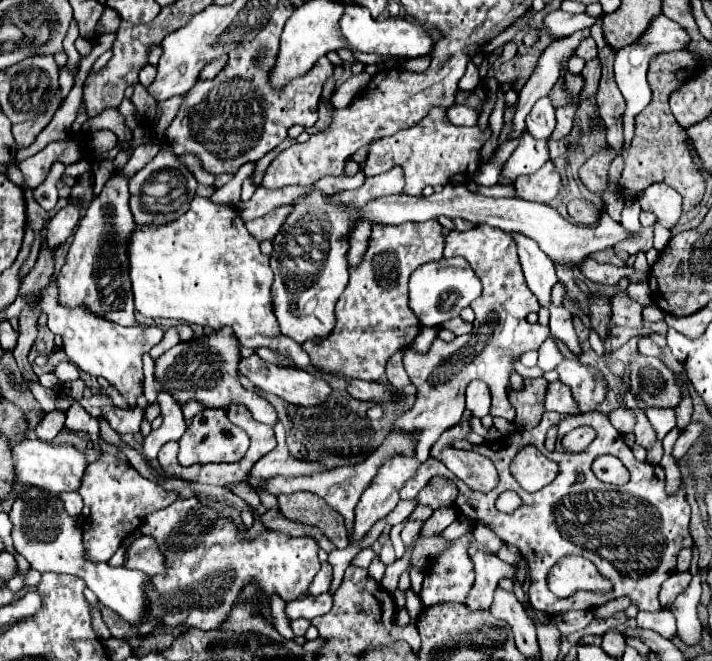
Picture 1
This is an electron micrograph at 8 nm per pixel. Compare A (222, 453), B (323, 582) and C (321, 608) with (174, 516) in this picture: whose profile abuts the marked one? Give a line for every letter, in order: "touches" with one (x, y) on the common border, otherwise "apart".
A: apart
B: touches (313, 579)
C: touches (296, 597)

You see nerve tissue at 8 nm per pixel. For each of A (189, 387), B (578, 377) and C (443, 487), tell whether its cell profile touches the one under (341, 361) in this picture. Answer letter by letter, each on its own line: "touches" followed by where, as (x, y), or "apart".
A: apart
B: apart
C: apart

